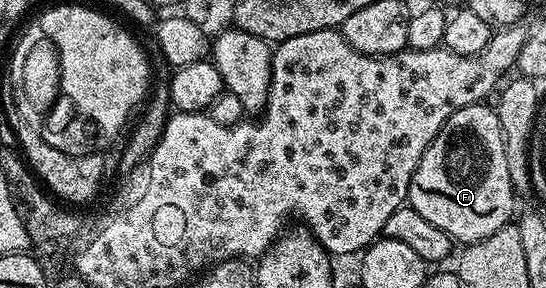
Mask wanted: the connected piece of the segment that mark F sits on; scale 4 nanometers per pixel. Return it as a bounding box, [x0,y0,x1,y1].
[407,102,517,245]

